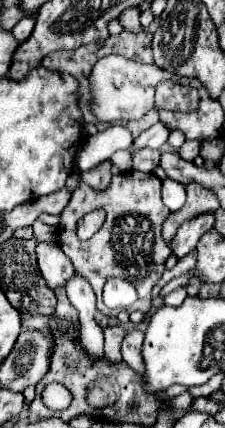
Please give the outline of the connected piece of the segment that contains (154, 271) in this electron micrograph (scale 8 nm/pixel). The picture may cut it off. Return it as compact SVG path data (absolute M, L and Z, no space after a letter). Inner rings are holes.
M128 170L112 176L112 182L104 192L96 192L88 184L80 182L80 186L72 192L68 206L60 214L60 250L72 260L76 272L84 274L88 284L94 288L98 298L98 310L106 316L112 314L110 308L102 304L102 288L108 278L120 278L134 284L134 288L138 290L134 310L148 312L152 306L152 288L164 274L166 258L170 256L170 248L162 238L162 222L168 218L170 210L162 204L160 188L162 182L154 174L138 170ZM96 208L104 208L106 222L90 240L80 240L76 236L76 222Z

